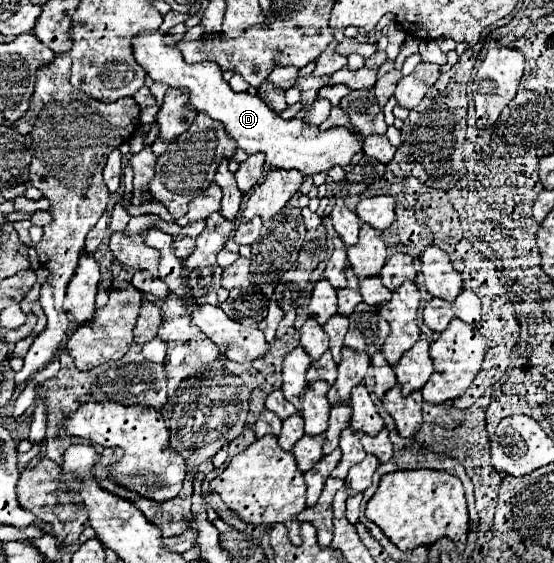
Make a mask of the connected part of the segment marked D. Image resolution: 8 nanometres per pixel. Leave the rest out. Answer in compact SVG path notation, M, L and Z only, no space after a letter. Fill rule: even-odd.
M159 30L135 36L135 60L155 82L163 82L179 90L189 90L187 106L191 110L207 114L209 118L221 122L225 126L225 132L237 142L239 148L243 148L247 154L263 152L265 162L275 168L295 168L303 174L327 172L333 166L347 166L351 158L363 148L363 138L343 126L319 130L317 126L307 126L297 118L283 120L259 96L233 92L225 82L219 64L187 64L177 48L167 48L167 44L163 44L163 32Z

